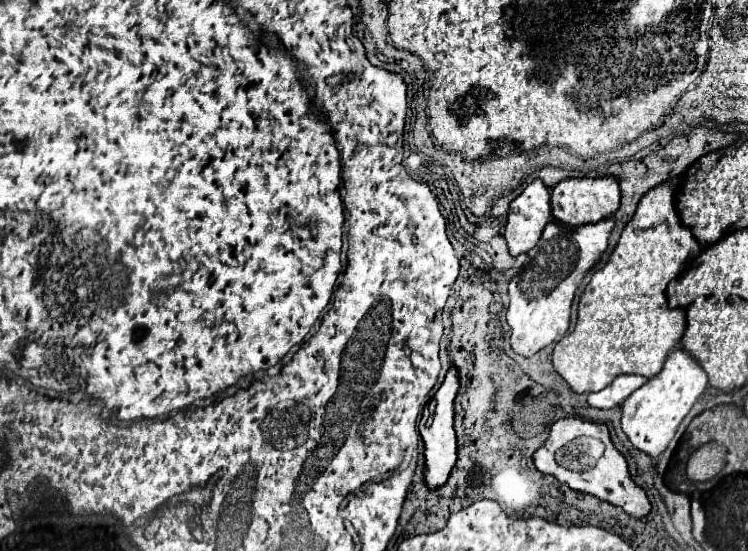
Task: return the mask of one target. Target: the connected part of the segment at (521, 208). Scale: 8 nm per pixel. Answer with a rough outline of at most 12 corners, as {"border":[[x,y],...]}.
{"border":[[532,180],[510,204],[512,256],[536,246],[552,220],[550,188]]}

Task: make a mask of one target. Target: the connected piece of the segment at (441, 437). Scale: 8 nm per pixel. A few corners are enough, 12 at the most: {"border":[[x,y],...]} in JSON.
{"border":[[452,364],[436,390],[436,412],[422,412],[426,484],[442,486],[456,464]]}

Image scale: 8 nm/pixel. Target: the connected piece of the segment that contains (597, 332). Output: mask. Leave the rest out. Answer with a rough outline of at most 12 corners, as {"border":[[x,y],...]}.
{"border":[[680,178],[642,196],[554,370],[654,378],[684,336],[666,286],[702,246]]}

